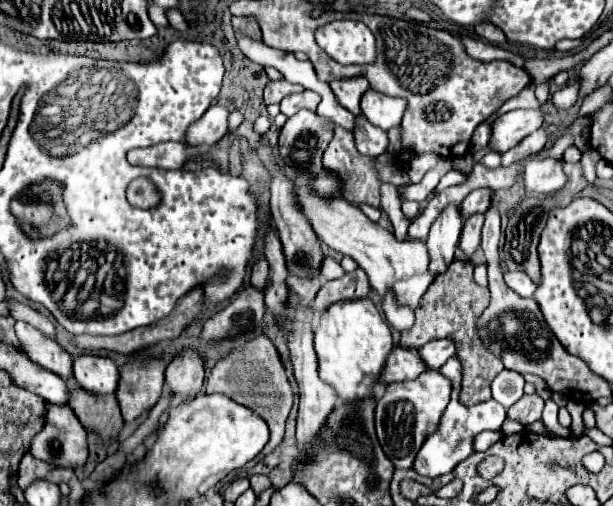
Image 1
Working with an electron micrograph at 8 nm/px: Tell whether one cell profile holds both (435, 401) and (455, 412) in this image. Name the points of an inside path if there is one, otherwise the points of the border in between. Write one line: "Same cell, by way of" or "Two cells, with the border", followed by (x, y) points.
Two cells, with the border (433, 432), (437, 431), (437, 426), (440, 424), (441, 416), (447, 404), (449, 404), (452, 392), (451, 381), (443, 375)

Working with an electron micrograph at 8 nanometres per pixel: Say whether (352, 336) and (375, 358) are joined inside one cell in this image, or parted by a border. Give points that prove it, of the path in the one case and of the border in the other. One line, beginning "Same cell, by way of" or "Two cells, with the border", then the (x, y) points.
Same cell, by way of (368, 361)

